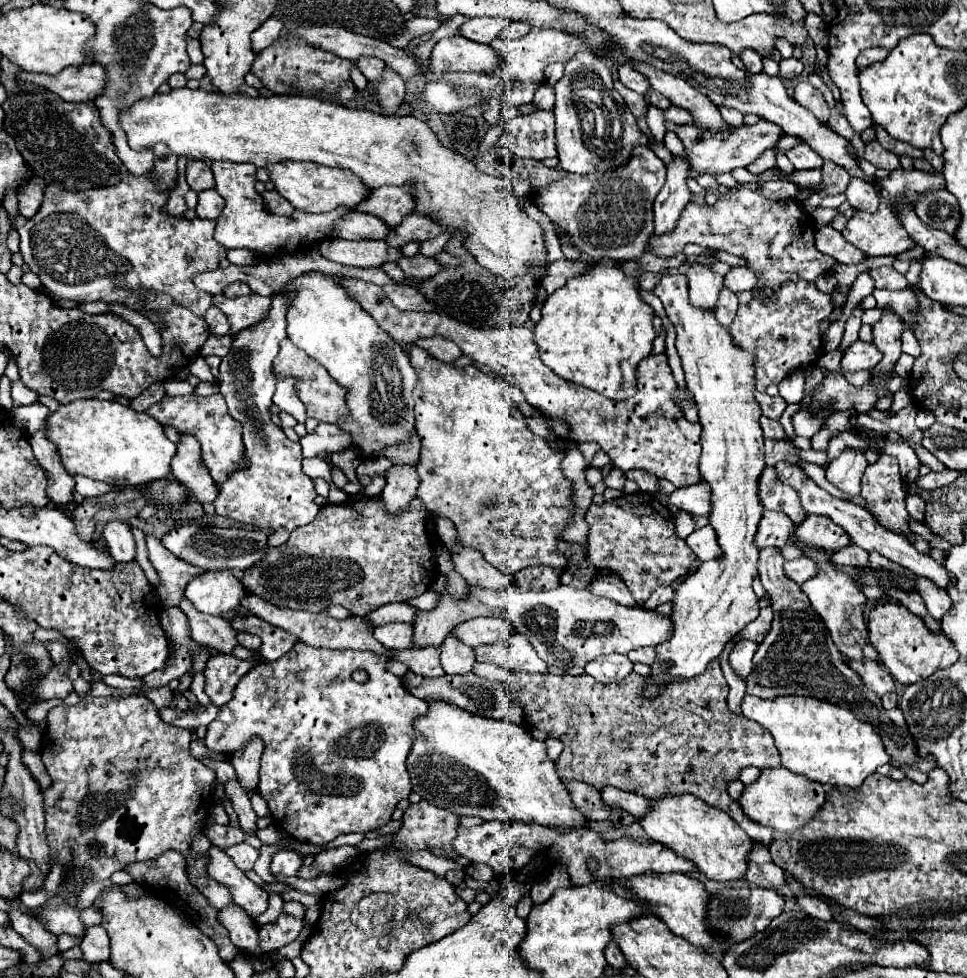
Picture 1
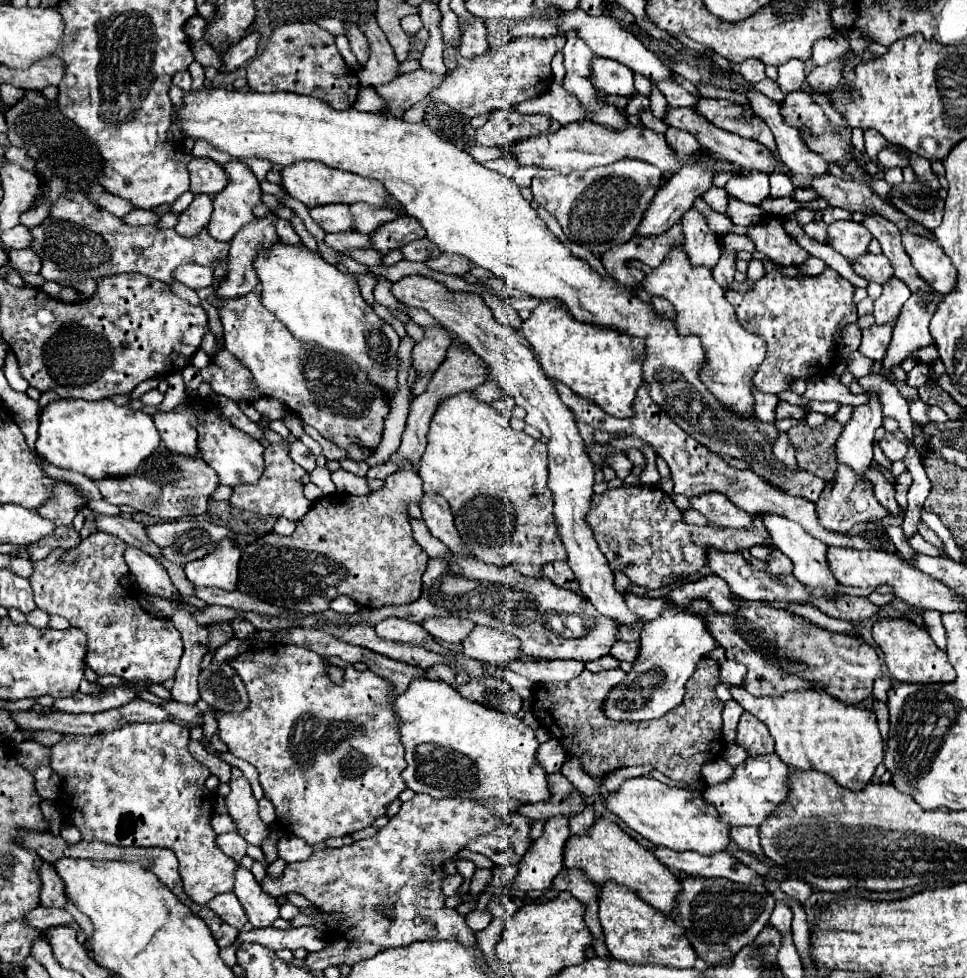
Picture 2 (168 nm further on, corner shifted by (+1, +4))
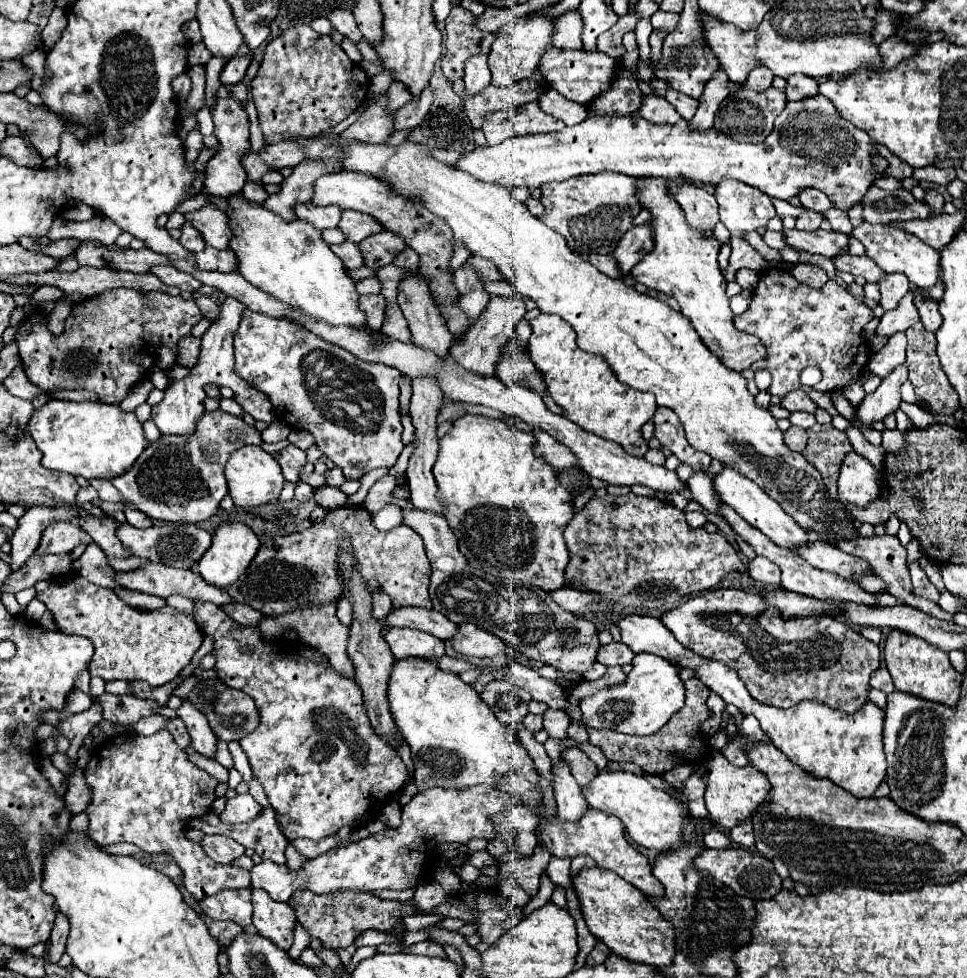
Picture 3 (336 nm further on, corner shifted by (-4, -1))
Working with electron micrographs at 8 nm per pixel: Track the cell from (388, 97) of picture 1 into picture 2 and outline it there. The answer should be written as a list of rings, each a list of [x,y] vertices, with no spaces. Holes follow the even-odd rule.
[[[374,18],[360,20],[358,26],[370,42],[370,60],[356,72],[360,84],[370,84],[372,88],[378,88],[392,82],[398,74],[400,62],[396,60],[396,54],[385,33]]]

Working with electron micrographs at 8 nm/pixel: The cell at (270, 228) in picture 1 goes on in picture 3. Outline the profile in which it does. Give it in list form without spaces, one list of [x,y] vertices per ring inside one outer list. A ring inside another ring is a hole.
[[[203,205],[193,213],[185,213],[185,221],[199,229],[207,245],[215,249],[227,249],[231,229],[229,229],[229,219],[223,211],[219,211],[213,205]]]

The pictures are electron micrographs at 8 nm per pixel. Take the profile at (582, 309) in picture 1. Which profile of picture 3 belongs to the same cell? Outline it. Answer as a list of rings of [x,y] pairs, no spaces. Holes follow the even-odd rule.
[[[539,315],[531,321],[529,357],[539,369],[547,393],[563,409],[563,417],[577,423],[581,429],[619,443],[629,455],[643,457],[649,451],[641,437],[641,427],[655,415],[657,403],[651,393],[641,393],[623,385],[609,369],[603,357],[585,353],[575,343],[575,333],[569,323],[557,315]]]

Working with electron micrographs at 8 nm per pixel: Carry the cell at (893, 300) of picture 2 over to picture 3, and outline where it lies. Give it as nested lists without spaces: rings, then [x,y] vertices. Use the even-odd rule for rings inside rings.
[[[891,273],[885,275],[879,283],[879,291],[881,291],[881,307],[885,311],[891,311],[897,307],[897,303],[907,295],[909,291],[909,279],[903,273]]]

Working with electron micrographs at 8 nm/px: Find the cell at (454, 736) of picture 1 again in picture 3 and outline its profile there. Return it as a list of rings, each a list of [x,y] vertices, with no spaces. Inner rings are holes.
[[[425,657],[395,661],[387,697],[395,725],[411,747],[419,791],[431,787],[463,789],[479,783],[495,787],[503,775],[511,773],[533,785],[539,783],[529,753],[509,737],[505,725],[497,721],[473,687],[461,681],[459,675],[437,669],[437,661]]]

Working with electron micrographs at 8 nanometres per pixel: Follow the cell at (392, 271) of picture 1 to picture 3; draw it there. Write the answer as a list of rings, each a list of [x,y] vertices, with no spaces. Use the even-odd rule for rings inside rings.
[[[343,241],[341,245],[331,245],[333,253],[343,261],[345,269],[359,269],[363,267],[363,257],[361,257],[361,251],[355,243],[351,241]]]

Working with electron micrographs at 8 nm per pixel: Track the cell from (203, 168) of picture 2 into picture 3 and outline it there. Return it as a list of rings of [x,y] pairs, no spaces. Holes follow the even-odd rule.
[[[231,97],[227,99],[217,99],[215,107],[213,107],[213,123],[215,126],[214,135],[219,141],[221,147],[217,151],[215,157],[211,157],[211,161],[207,163],[207,173],[205,173],[205,189],[211,195],[219,195],[219,197],[229,197],[235,193],[241,193],[245,181],[247,181],[247,173],[241,165],[241,157],[249,151],[249,119],[245,109]]]

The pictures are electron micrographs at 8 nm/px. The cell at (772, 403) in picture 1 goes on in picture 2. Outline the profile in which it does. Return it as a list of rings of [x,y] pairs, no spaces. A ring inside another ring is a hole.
[[[778,402],[778,406],[776,406],[776,420],[782,420],[782,418],[802,418],[802,414],[804,414],[804,408],[792,406],[788,402]]]

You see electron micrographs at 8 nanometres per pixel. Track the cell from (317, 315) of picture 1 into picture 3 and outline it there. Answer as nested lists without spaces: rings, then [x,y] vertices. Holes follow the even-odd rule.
[[[243,195],[229,197],[227,201],[231,209],[229,249],[239,259],[239,273],[251,285],[329,325],[365,325],[365,315],[357,307],[359,293],[355,283],[347,275],[341,259],[323,241],[319,229],[301,219],[285,223],[277,213],[269,213],[269,209],[247,201]]]

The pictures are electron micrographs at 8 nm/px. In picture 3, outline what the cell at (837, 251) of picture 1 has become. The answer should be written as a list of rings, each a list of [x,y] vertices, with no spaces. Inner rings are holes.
[[[803,211],[797,217],[797,229],[801,229],[801,231],[815,231],[815,229],[819,229],[821,221],[823,221],[823,215],[813,213],[813,211]]]

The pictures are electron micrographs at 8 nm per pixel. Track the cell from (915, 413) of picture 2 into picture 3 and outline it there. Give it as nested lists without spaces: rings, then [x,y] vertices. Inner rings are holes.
[[[897,365],[893,369],[893,373],[889,373],[881,385],[877,387],[875,393],[869,395],[869,399],[865,399],[861,403],[861,407],[857,409],[859,417],[863,423],[871,425],[873,421],[881,421],[885,415],[895,413],[899,403],[901,403],[901,395],[899,395],[899,387],[901,383],[907,381],[907,365]]]

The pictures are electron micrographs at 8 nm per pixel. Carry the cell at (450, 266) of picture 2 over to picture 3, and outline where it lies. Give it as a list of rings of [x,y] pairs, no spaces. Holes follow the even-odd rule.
[[[473,255],[473,257],[469,257],[469,263],[477,267],[483,281],[505,281],[505,277],[501,277],[501,271],[495,269],[493,261],[485,261],[483,257]]]

